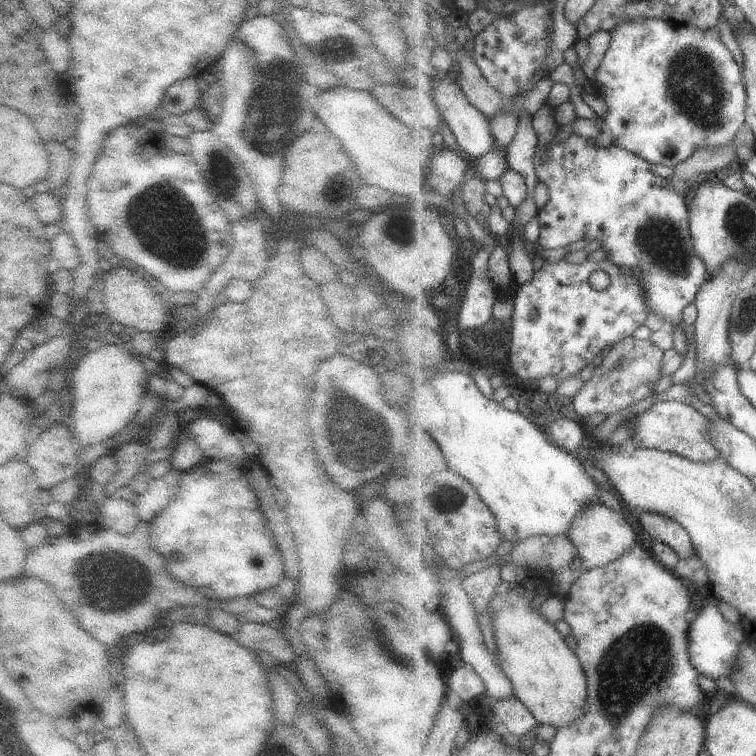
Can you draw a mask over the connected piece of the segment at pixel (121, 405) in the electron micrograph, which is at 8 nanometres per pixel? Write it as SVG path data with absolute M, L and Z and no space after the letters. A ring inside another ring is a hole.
M104 344L104 347L84 354L71 376L71 384L74 384L72 420L80 444L102 444L132 426L132 418L138 414L142 398L149 390L150 375L129 346Z

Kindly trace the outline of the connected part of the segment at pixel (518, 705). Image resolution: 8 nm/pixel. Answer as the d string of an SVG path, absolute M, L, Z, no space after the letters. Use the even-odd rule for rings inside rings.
M517 696L493 704L498 722L503 722L514 739L526 736L540 727L536 715Z

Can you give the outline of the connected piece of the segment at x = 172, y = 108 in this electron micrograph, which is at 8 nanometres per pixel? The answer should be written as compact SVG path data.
M188 77L175 82L167 91L160 112L180 116L201 103L202 90L198 89L197 77Z

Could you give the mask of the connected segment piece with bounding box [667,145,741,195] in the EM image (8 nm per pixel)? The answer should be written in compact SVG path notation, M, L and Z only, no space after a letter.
M735 145L706 147L696 151L686 163L674 168L675 176L667 178L681 193L688 194L686 182L698 174L722 175L728 168L740 166Z

